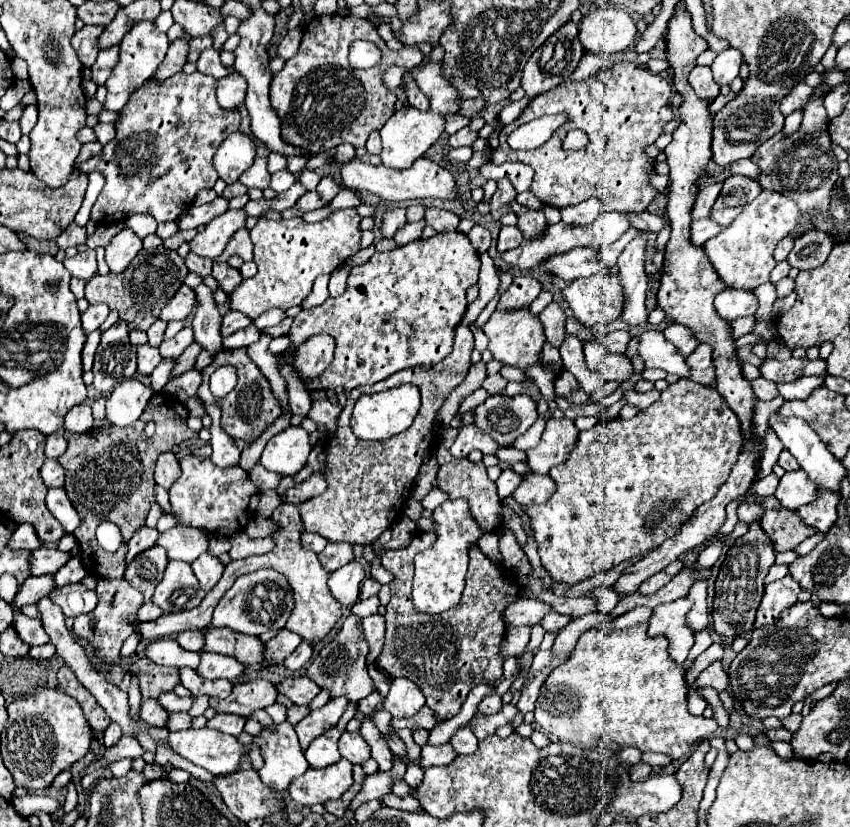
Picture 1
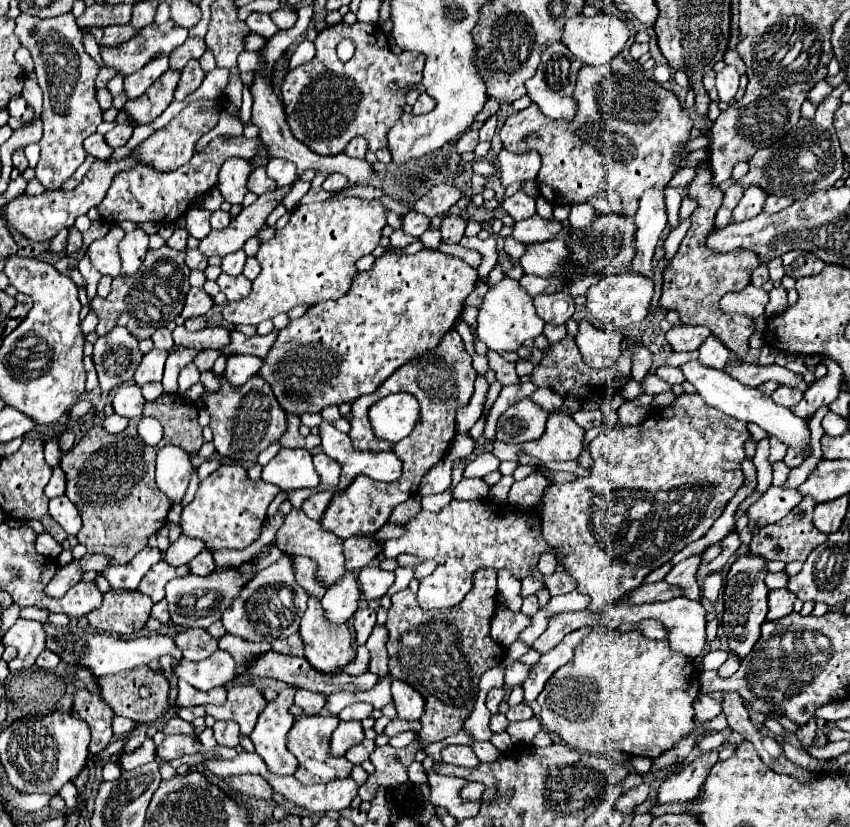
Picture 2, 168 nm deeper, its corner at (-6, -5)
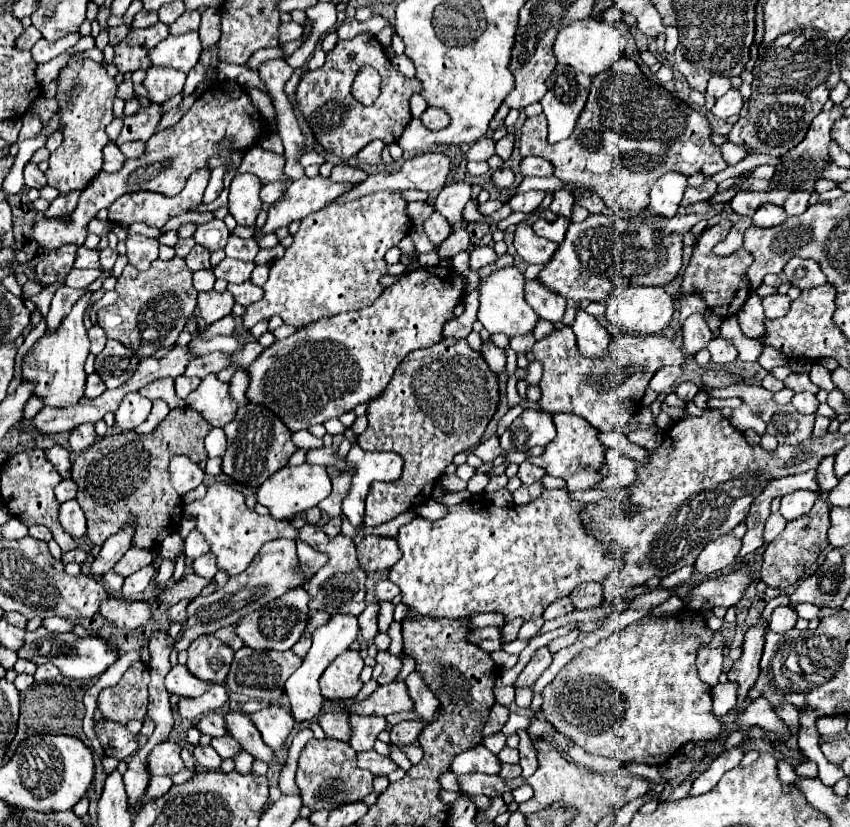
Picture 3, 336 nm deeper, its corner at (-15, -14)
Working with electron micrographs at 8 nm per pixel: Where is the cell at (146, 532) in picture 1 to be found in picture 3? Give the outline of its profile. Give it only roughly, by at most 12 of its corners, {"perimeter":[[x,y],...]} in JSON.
{"perimeter":[[154,565],[126,577],[122,597],[132,599],[152,583]]}

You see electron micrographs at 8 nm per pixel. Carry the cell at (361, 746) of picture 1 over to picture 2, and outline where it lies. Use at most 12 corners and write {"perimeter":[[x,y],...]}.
{"perimeter":[[373,740],[349,748],[345,756],[353,764],[369,760],[375,750]]}

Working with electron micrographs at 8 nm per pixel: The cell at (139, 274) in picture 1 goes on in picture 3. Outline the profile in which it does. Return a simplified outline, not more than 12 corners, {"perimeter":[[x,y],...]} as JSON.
{"perimeter":[[182,257],[126,265],[98,311],[140,357],[176,343],[198,295]]}

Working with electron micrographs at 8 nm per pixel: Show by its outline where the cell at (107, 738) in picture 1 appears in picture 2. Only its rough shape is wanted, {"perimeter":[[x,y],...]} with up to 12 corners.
{"perimeter":[[123,716],[113,718],[115,736],[127,734],[135,728],[135,722]]}

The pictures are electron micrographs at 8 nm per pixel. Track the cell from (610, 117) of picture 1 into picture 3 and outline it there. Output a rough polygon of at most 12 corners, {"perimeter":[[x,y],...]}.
{"perimeter":[[628,57],[592,79],[568,139],[526,119],[520,155],[610,209],[670,171],[728,167],[708,119]]}

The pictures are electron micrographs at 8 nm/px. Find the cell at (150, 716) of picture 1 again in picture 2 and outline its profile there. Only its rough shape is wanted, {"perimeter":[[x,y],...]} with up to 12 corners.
{"perimeter":[[169,718],[163,734],[185,734],[197,740],[193,724]]}

